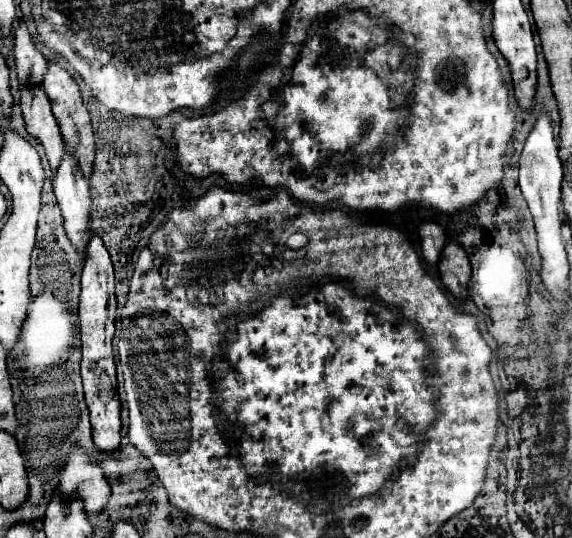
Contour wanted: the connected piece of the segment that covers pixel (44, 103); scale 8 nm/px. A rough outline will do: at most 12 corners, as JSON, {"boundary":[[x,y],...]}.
{"boundary":[[21,87],[27,133],[41,141],[55,173],[65,153],[49,99],[39,87]]}

